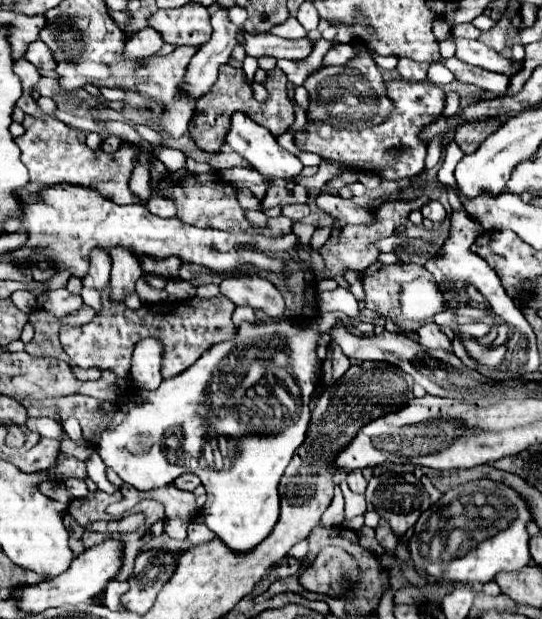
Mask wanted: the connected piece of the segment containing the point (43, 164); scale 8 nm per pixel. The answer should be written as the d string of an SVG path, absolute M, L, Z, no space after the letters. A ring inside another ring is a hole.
M51 114L41 116L25 116L23 120L25 134L17 138L17 146L21 148L21 162L29 168L29 184L35 184L35 190L41 186L53 184L79 184L85 188L95 188L103 192L115 204L137 204L139 200L129 190L129 176L133 170L133 158L137 156L137 146L125 144L115 158L105 152L95 152L85 144L85 132L75 130L63 122L59 122Z

